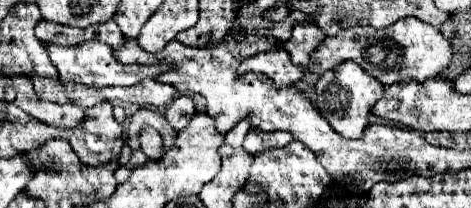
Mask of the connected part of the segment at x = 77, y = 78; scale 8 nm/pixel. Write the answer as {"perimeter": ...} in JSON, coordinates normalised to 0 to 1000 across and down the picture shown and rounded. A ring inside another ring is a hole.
{"perimeter":[[[183,202],[170,221],[119,221],[119,212],[93,212],[106,250],[106,279],[115,317],[123,327],[123,385],[127,394],[161,394],[178,413],[200,413],[200,423],[221,423],[221,413],[280,413],[306,385],[310,365],[327,375],[340,356],[340,317],[263,317],[251,298],[251,269],[242,240],[217,202]]]}

